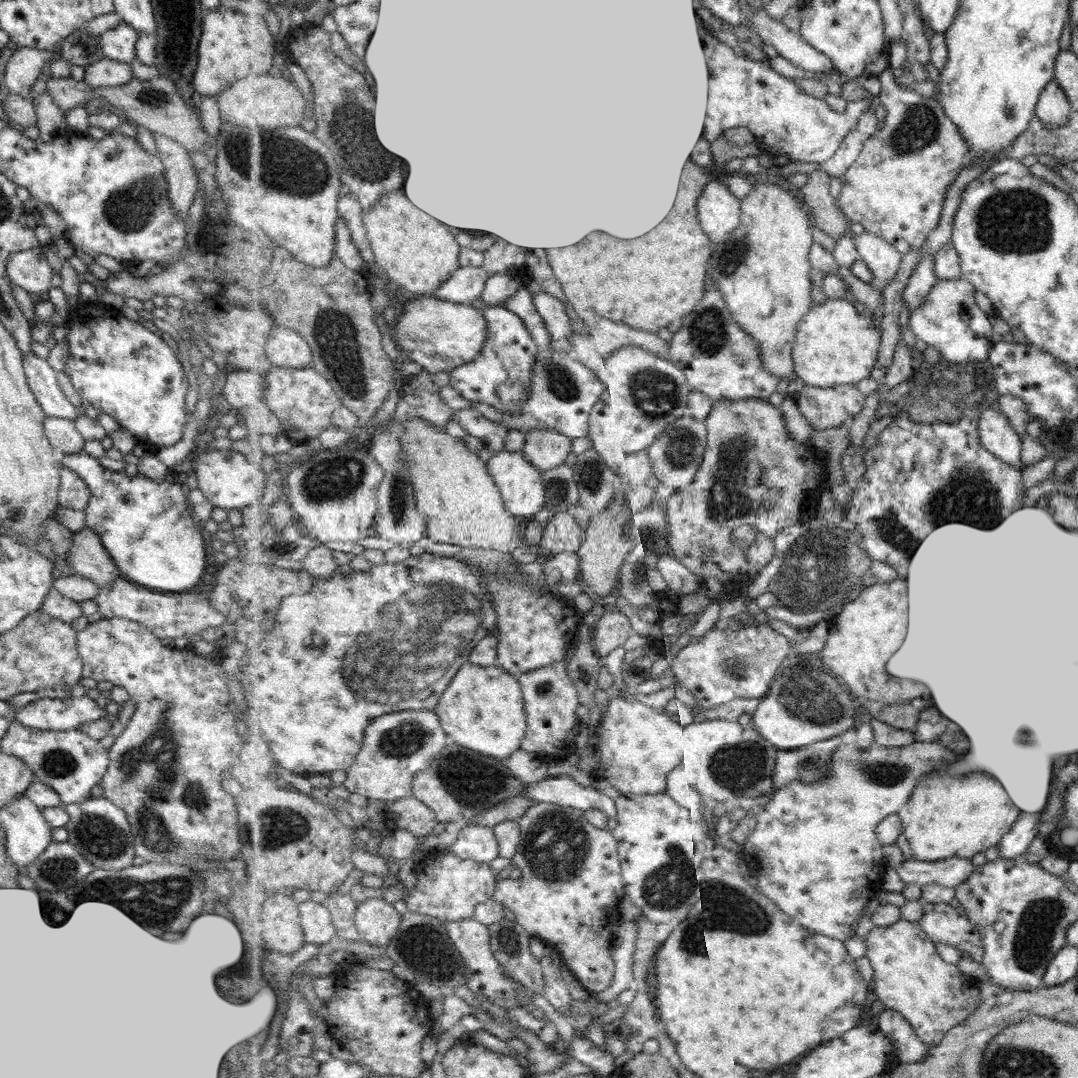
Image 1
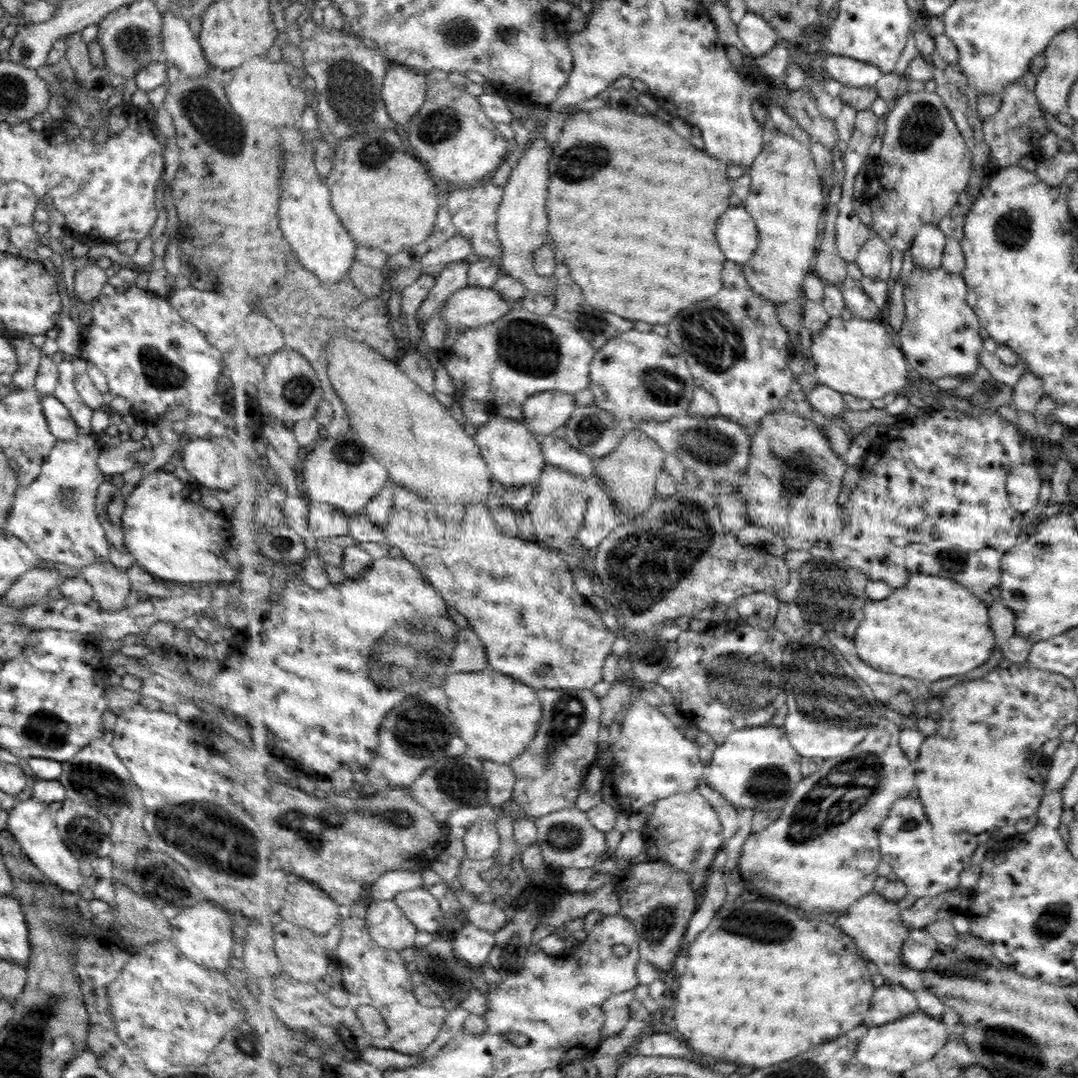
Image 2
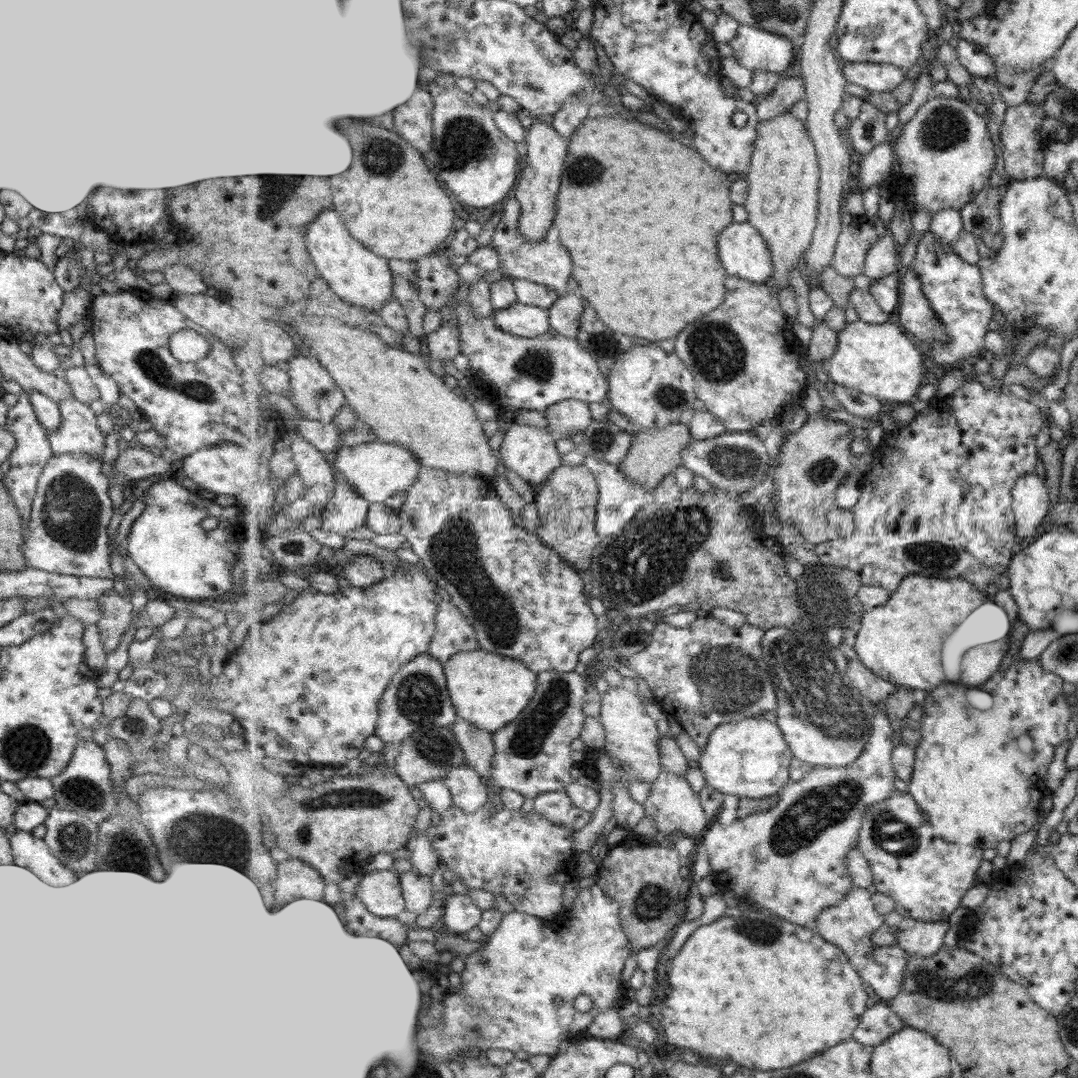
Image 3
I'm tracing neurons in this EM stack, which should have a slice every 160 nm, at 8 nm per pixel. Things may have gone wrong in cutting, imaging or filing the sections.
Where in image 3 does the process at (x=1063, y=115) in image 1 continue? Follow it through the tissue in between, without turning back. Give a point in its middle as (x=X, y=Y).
(x=1077, y=66)

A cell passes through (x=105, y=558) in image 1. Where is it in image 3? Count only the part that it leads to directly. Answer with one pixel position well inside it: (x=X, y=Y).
(x=116, y=611)

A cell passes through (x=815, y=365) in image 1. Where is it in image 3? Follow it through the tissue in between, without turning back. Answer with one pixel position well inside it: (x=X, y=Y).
(x=878, y=359)

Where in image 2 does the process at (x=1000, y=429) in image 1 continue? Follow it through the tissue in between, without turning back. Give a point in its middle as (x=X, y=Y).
(x=1022, y=483)

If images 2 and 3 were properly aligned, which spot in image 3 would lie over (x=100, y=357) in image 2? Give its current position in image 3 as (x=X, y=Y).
(x=99, y=362)

